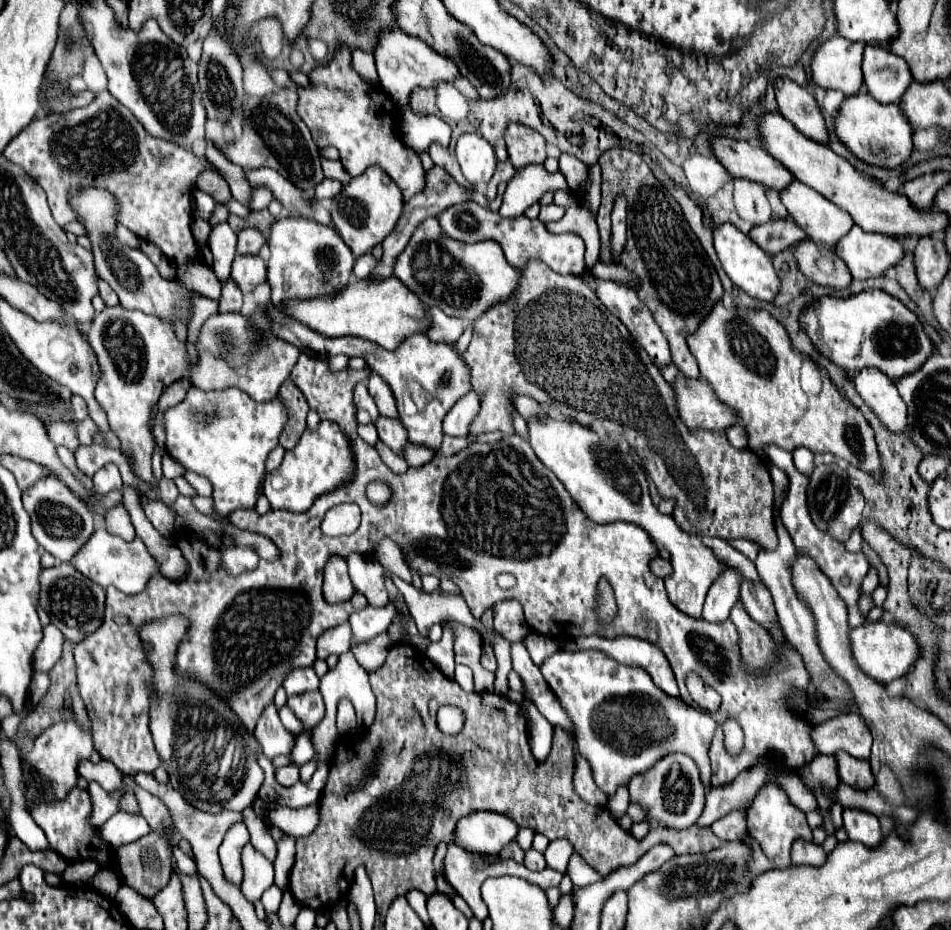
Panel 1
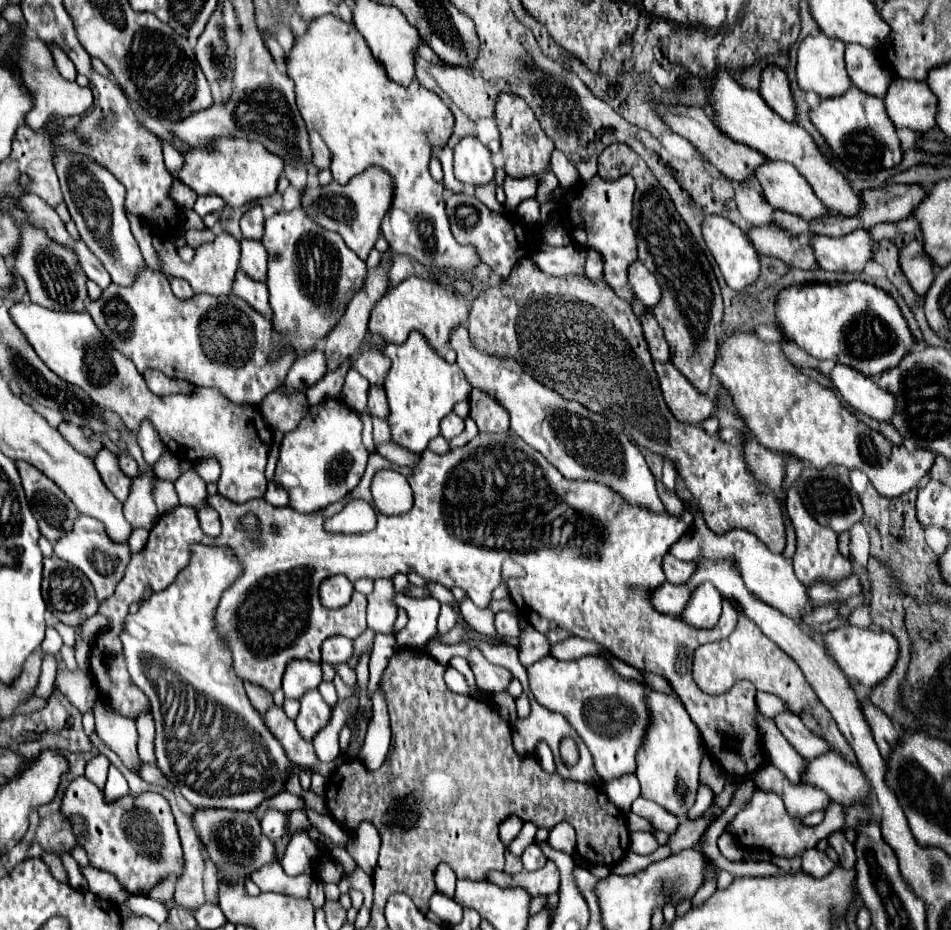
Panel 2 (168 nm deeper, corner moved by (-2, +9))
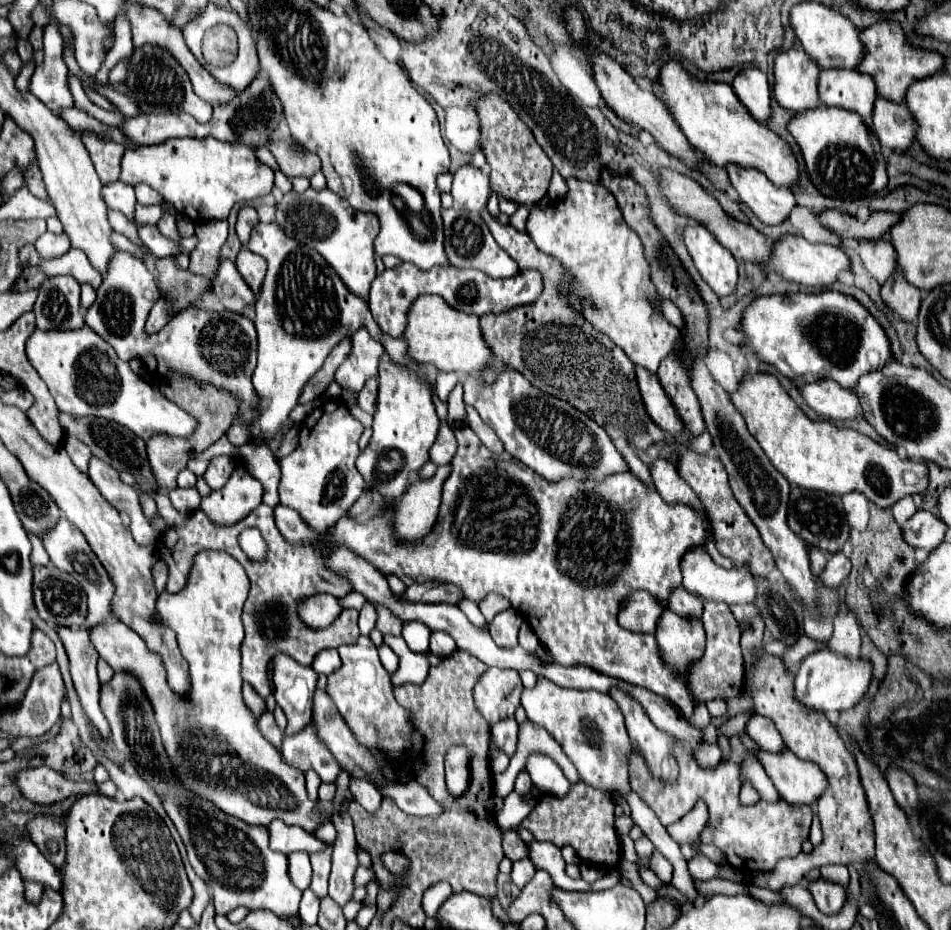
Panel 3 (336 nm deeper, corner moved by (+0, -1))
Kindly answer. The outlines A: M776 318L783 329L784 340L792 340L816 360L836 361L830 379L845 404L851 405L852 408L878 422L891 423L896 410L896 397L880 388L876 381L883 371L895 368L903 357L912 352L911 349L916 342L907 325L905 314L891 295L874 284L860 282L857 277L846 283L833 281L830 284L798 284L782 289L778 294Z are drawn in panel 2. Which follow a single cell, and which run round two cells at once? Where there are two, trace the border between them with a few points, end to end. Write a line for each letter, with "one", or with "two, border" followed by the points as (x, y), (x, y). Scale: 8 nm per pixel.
A: two, border (836, 363), (844, 363), (876, 378)

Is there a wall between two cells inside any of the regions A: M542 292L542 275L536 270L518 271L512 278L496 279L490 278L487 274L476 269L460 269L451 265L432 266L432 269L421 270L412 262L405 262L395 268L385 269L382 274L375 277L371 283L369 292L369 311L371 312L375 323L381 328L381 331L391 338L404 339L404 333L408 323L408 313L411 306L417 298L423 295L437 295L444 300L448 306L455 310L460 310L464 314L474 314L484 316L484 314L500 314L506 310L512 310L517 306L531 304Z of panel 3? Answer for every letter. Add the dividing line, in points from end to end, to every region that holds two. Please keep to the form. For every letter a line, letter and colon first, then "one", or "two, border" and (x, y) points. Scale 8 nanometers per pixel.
A: one

